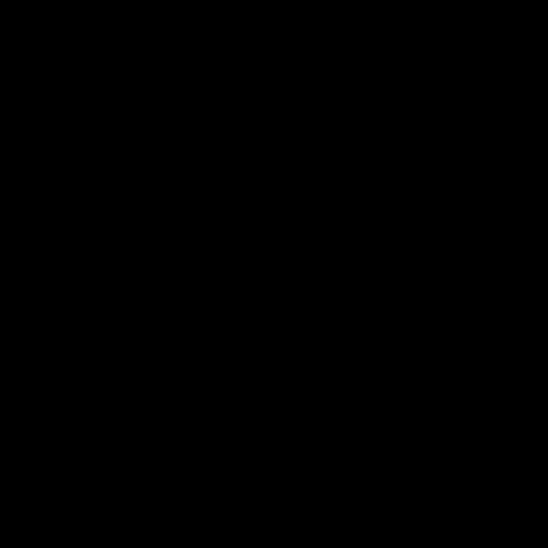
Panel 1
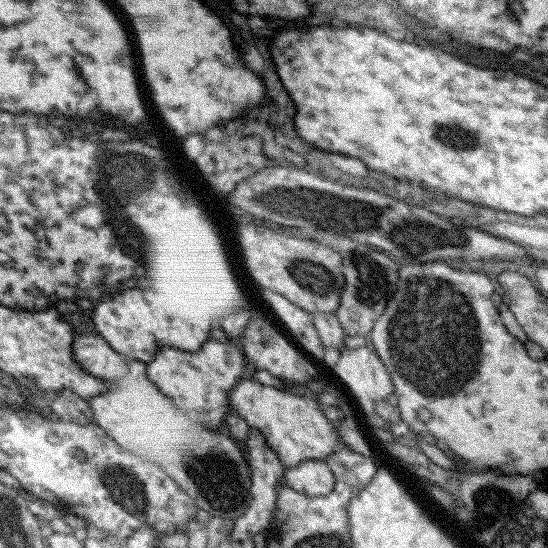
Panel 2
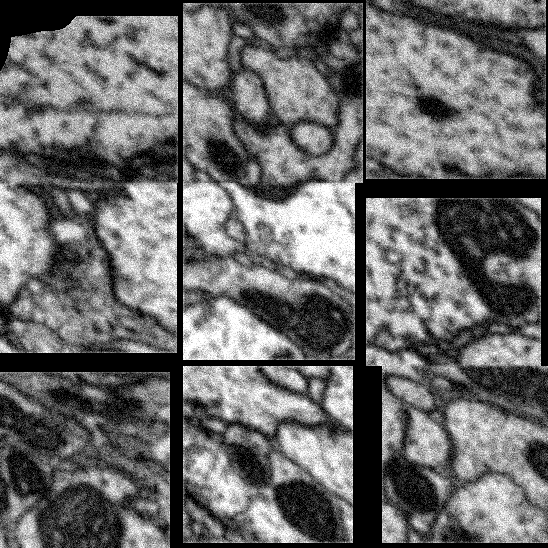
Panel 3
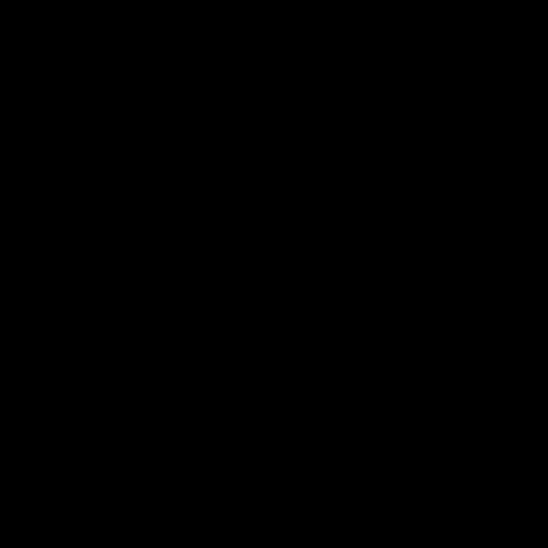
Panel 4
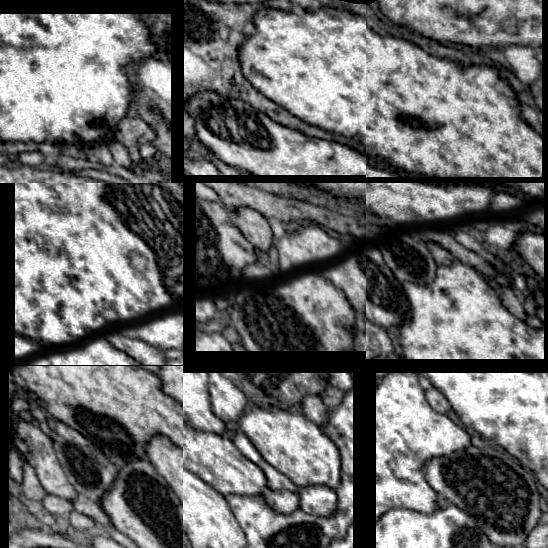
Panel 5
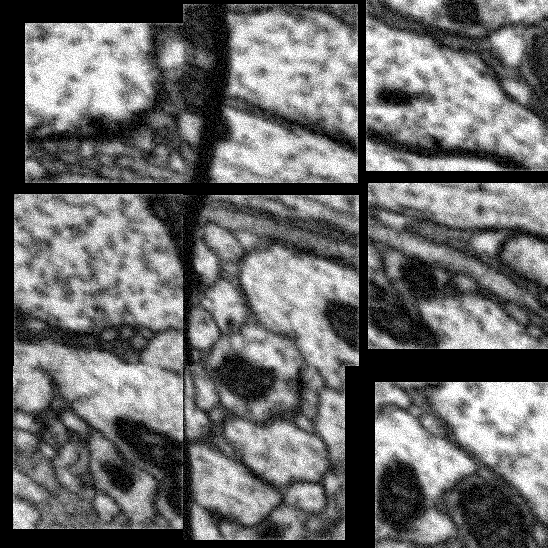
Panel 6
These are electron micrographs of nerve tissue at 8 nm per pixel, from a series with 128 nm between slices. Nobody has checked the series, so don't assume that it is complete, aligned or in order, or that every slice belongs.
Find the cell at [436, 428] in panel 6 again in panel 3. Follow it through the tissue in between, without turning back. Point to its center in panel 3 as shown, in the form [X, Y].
[235, 230]

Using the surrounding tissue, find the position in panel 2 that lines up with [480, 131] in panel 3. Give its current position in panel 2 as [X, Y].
[485, 154]

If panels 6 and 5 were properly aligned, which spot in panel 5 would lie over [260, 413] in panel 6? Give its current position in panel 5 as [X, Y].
[285, 415]

